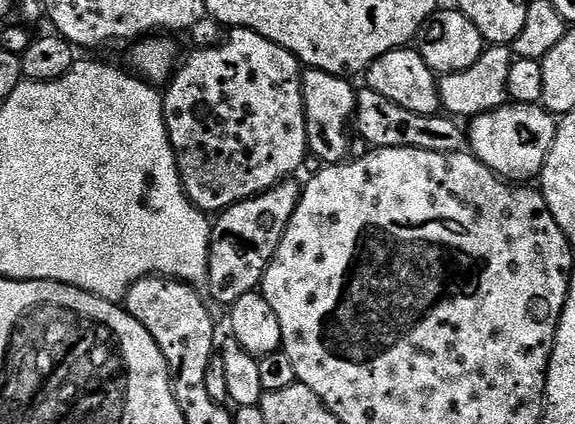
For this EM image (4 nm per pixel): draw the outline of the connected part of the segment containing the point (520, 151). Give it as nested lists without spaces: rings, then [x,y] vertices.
[[[505,104],[497,110],[479,114],[477,118],[471,119],[466,138],[470,143],[471,153],[475,154],[476,159],[486,168],[513,184],[524,184],[539,175],[556,139],[557,125],[557,119],[549,114],[543,105]]]

